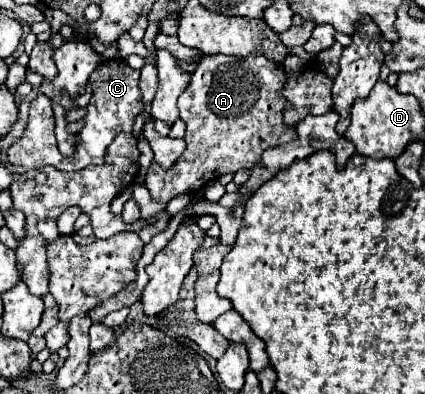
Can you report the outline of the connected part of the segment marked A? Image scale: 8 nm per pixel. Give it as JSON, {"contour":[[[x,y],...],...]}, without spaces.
{"contour":[[[203,55],[191,73],[185,93],[179,97],[179,117],[187,125],[187,149],[169,169],[151,161],[145,175],[151,199],[167,203],[179,193],[195,193],[225,173],[251,169],[265,149],[295,141],[295,127],[283,121],[287,103],[283,97],[285,83],[283,67],[265,55],[249,55],[245,59]]]}

